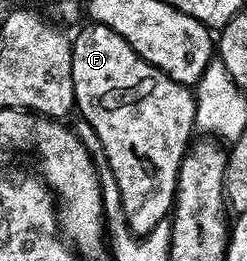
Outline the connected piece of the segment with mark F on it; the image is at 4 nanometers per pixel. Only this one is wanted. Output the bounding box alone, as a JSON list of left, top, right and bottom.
[71,23,195,235]

